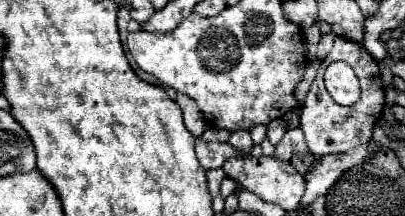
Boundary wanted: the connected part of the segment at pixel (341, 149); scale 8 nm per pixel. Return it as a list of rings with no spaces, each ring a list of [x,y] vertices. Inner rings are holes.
[[[336,37],[332,51],[320,63],[318,75],[316,75],[316,79],[314,79],[314,83],[312,83],[306,99],[304,99],[304,105],[302,105],[302,111],[300,111],[300,129],[304,131],[308,147],[316,157],[324,157],[324,155],[330,155],[330,153],[346,153],[348,149],[352,149],[356,145],[364,145],[372,139],[372,129],[374,129],[376,121],[380,119],[384,107],[386,107],[384,83],[380,79],[378,63],[372,59],[372,55],[364,49],[362,43],[354,43],[354,41],[348,41],[344,37]],[[334,61],[346,61],[348,65],[352,65],[352,69],[356,71],[356,75],[360,79],[362,97],[352,107],[338,105],[328,95],[328,91],[324,87],[324,79],[322,79],[324,69]]]

